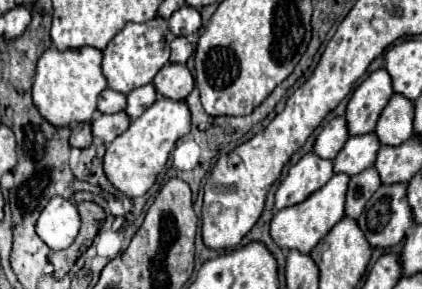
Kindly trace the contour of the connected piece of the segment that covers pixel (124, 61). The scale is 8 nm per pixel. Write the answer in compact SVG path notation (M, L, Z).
M160 16L152 18L150 22L136 24L130 22L126 24L106 46L104 50L104 60L102 60L102 70L108 80L108 86L116 92L128 94L134 88L140 88L144 84L150 84L152 78L158 74L168 64L170 58L170 42L176 36L170 32L168 22Z

